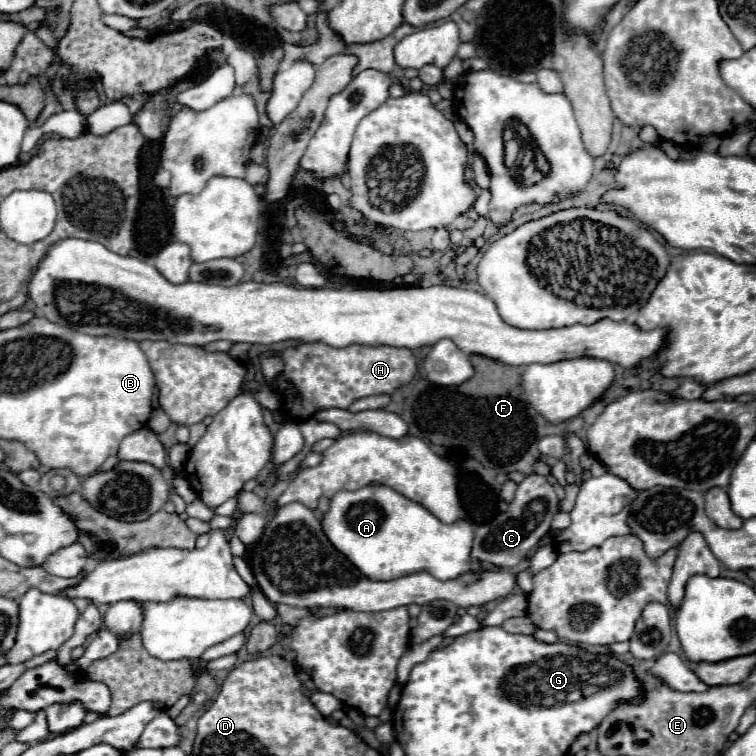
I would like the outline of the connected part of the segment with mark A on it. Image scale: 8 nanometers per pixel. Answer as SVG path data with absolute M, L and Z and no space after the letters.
M369 485L357 491L335 493L331 497L329 511L323 513L321 527L331 545L341 551L363 575L369 575L369 579L399 579L401 575L409 575L413 571L429 571L437 579L455 579L465 571L481 567L481 563L471 561L469 557L473 529L467 521L445 525L425 507L385 485Z

